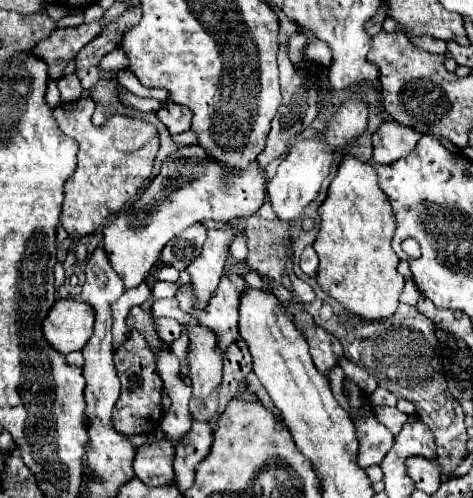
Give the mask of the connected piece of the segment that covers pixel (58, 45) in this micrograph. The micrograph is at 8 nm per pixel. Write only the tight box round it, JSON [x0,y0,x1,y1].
[33,19,107,81]

